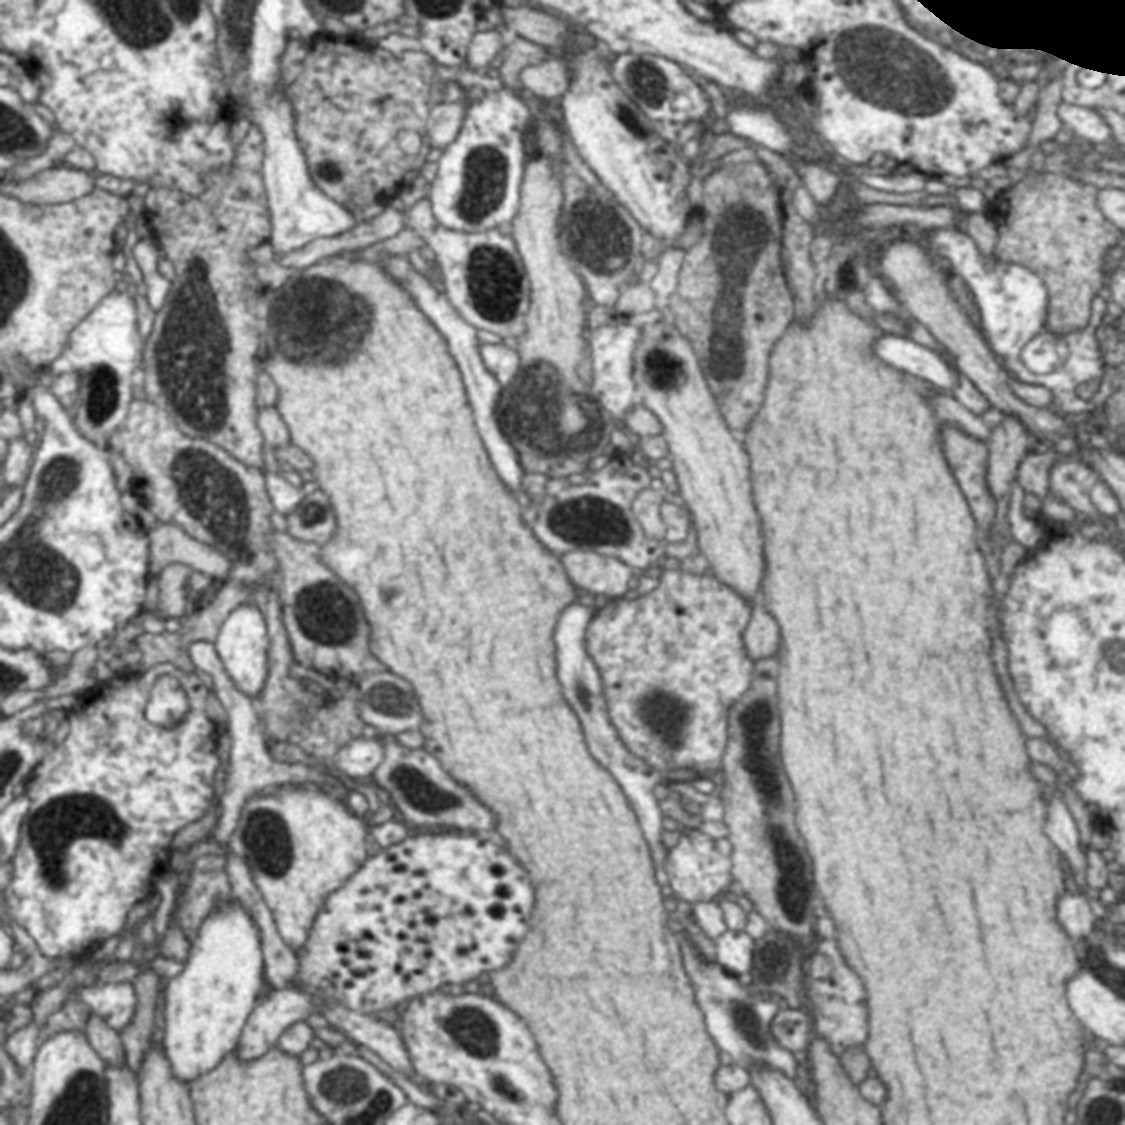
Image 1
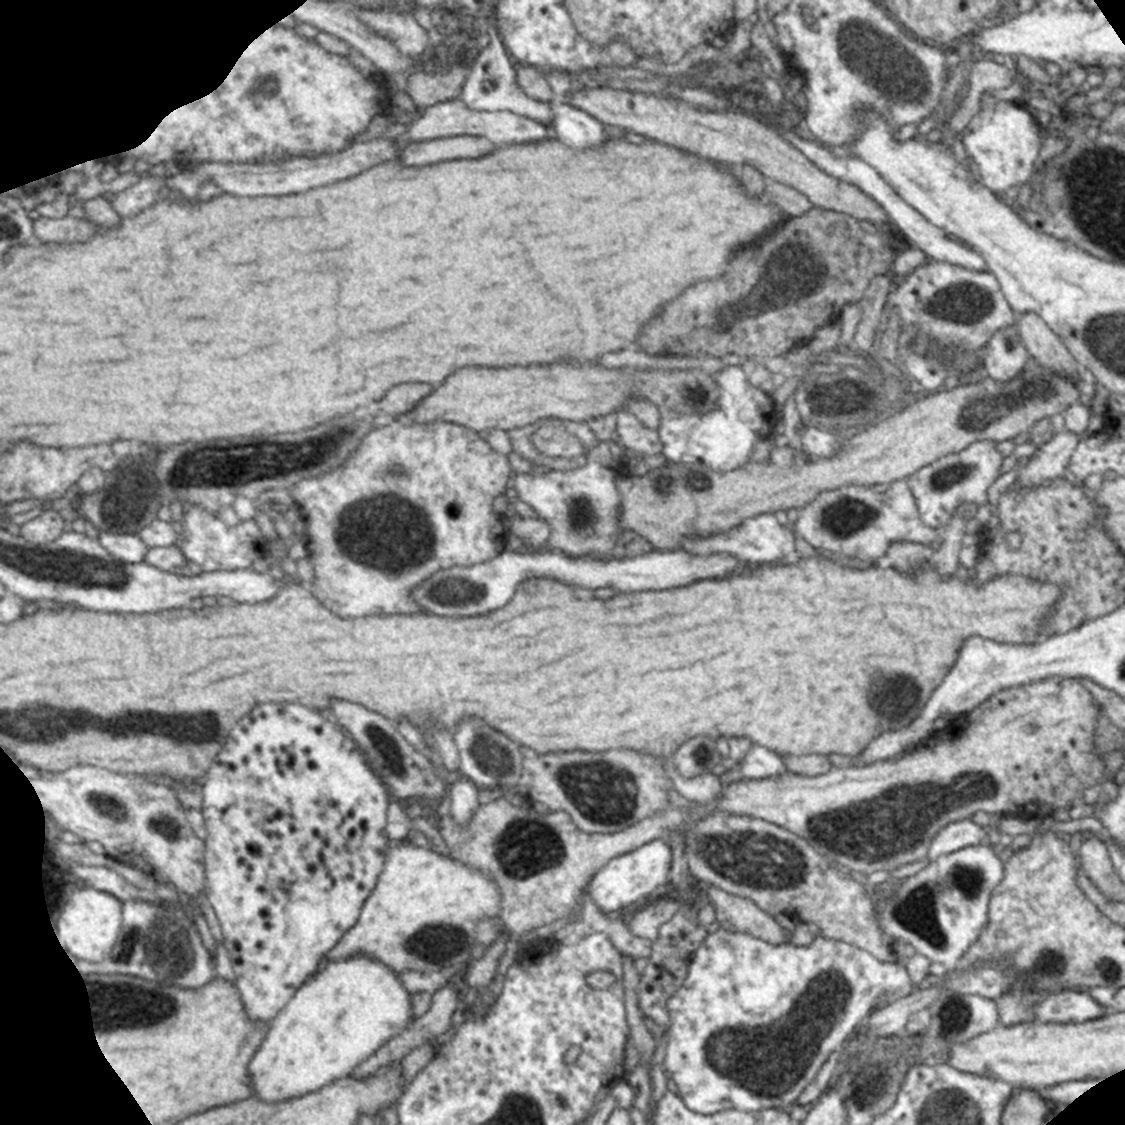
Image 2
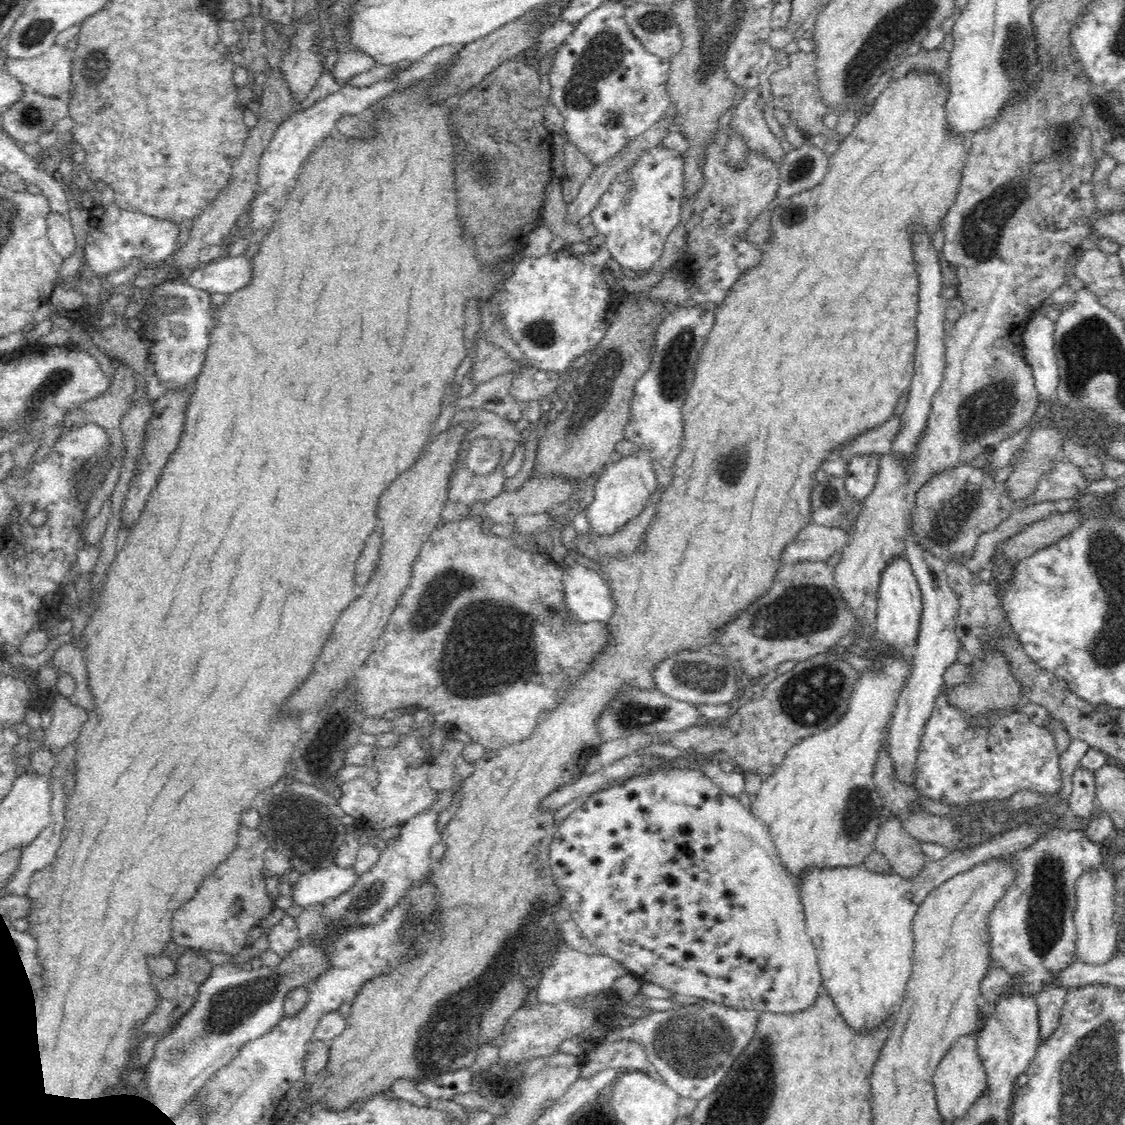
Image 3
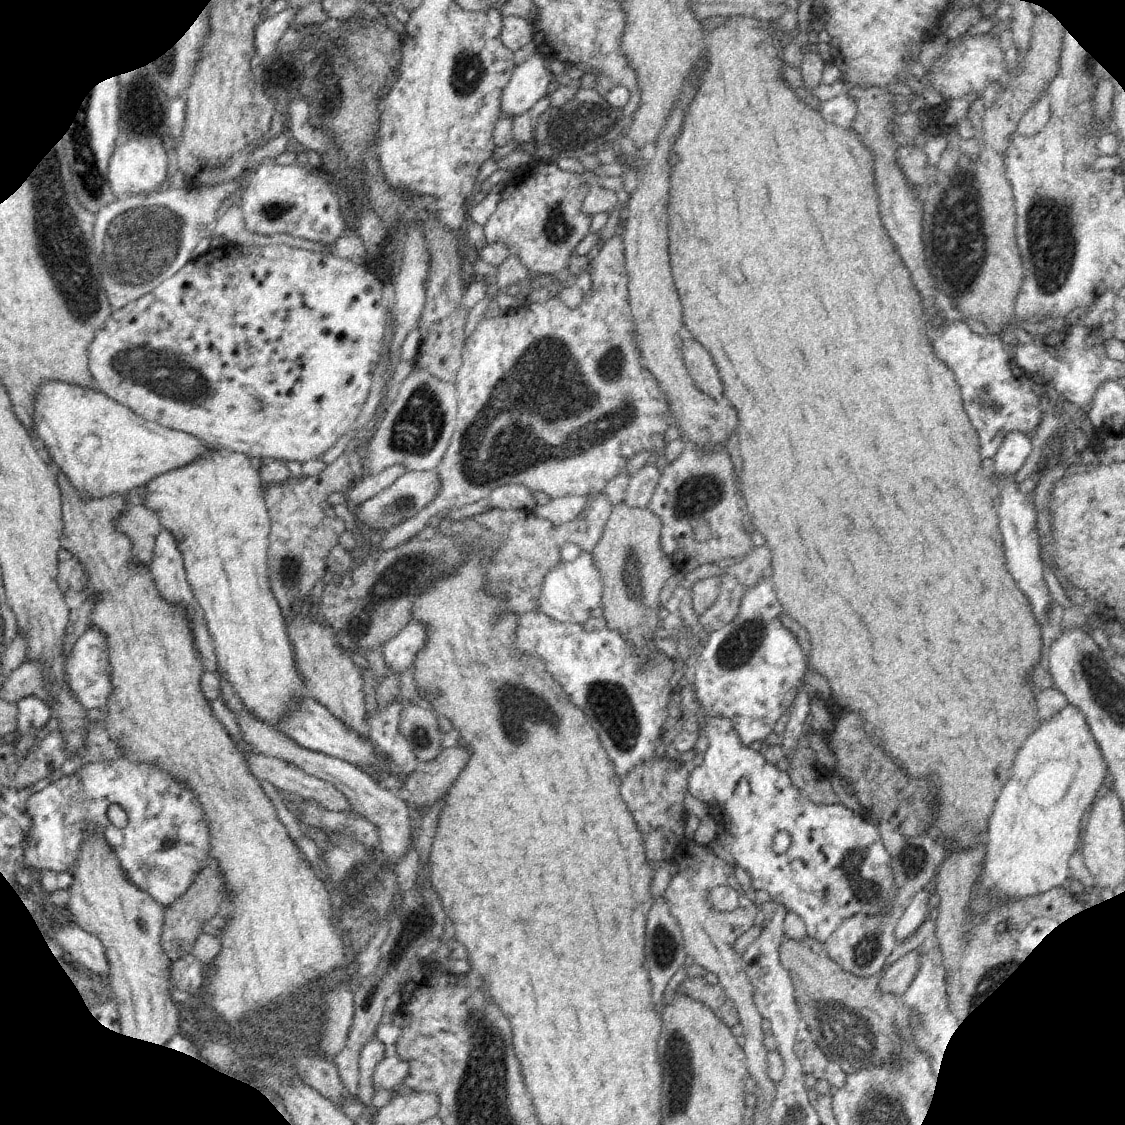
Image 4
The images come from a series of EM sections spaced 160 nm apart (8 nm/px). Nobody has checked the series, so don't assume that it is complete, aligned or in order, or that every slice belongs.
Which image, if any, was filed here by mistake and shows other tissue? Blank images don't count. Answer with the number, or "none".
none

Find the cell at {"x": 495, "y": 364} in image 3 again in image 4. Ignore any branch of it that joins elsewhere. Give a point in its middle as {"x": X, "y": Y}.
{"x": 756, "y": 564}

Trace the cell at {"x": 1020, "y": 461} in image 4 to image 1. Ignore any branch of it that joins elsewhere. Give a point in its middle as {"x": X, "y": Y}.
{"x": 903, "y": 354}

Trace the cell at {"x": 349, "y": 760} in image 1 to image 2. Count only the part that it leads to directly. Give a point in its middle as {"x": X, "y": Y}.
{"x": 464, "y": 801}

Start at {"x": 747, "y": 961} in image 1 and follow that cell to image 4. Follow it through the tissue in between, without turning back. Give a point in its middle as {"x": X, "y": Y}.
{"x": 532, "y": 80}

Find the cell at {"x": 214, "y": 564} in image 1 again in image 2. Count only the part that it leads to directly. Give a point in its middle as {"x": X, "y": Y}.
{"x": 734, "y": 914}

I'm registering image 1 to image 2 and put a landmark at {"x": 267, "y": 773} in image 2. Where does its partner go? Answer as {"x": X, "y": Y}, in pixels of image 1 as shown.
{"x": 482, "y": 916}

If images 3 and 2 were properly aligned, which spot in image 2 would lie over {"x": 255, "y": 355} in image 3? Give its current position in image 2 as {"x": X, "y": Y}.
{"x": 507, "y": 186}

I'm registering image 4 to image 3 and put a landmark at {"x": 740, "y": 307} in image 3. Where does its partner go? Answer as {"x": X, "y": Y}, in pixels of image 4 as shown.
{"x": 604, "y": 809}

